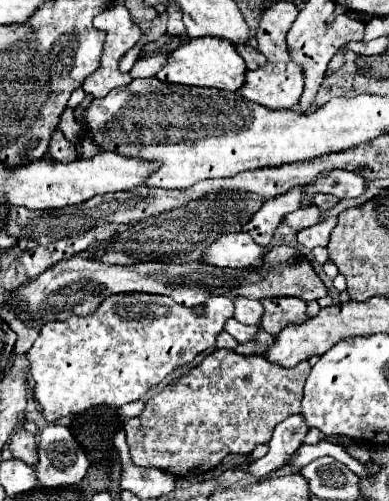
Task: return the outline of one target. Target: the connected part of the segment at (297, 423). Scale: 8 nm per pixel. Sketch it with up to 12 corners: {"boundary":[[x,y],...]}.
{"boundary":[[301,415],[281,421],[269,453],[249,467],[261,479],[283,467],[303,445],[309,427]]}

